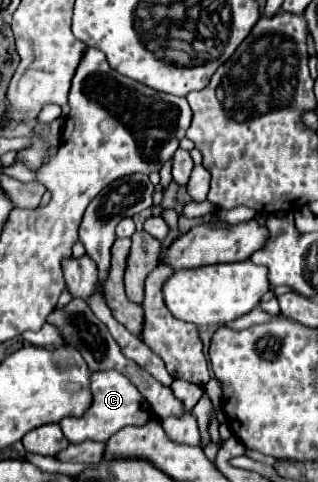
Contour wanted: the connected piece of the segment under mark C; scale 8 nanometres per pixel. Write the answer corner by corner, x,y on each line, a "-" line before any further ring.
115,371
93,373
91,391
93,391
93,405
87,409
87,413
83,413
81,417
65,417
59,423
69,443
79,443
85,439
107,441
111,435
115,435
119,429
127,425
147,425
151,419
155,419
155,413
149,407
147,399
123,373

